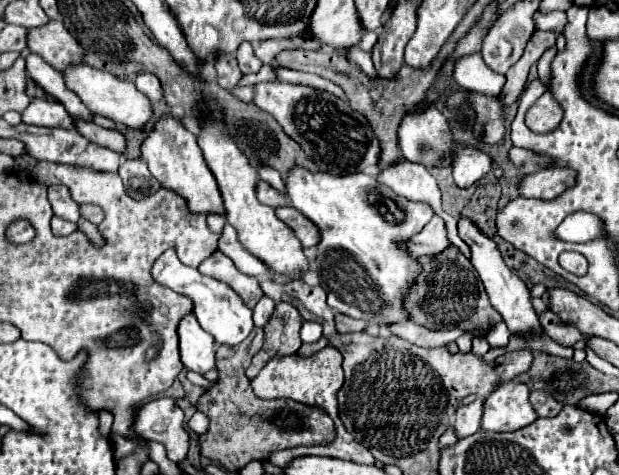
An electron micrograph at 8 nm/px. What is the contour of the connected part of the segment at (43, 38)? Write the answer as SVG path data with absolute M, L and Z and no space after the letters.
M50 21L44 27L30 29L28 47L58 71L64 71L68 65L84 63L84 47L58 21Z

